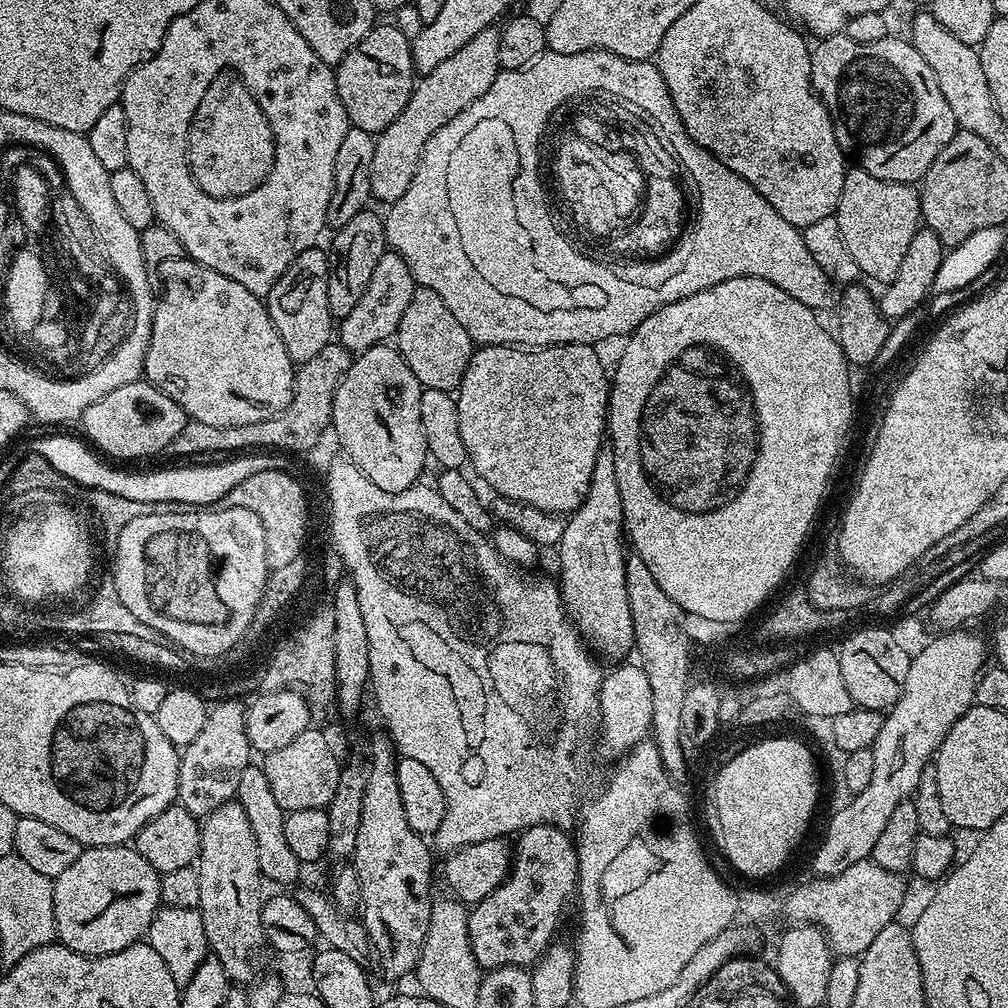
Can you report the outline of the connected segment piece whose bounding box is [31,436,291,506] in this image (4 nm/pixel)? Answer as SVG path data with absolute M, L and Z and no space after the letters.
M44 436L36 439L31 451L45 463L66 474L72 481L87 488L96 488L112 492L116 496L123 496L128 500L144 502L186 502L193 506L210 506L238 485L239 482L250 478L252 474L261 473L262 470L287 471L291 465L289 457L282 454L240 454L226 458L224 462L202 464L200 466L182 466L180 468L164 468L148 472L128 472L108 466L101 457L83 440L72 436Z

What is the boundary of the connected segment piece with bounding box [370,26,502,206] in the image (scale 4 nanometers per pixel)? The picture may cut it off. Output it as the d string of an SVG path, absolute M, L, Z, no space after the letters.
M493 26L482 30L482 34L474 34L458 54L450 54L446 62L441 62L435 70L423 73L417 79L416 86L410 94L410 102L390 126L386 126L376 136L374 162L370 162L370 186L372 196L380 199L384 206L391 206L402 194L406 194L414 174L418 170L418 162L422 158L422 150L426 150L426 142L446 122L453 120L466 106L478 102L482 94L494 86L494 78L501 72L498 46L500 45L500 28Z

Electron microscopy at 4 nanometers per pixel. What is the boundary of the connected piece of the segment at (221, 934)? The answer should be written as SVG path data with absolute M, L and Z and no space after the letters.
M230 799L218 806L218 810L203 817L198 871L198 911L202 926L205 927L207 947L211 955L222 962L233 985L251 985L265 971L266 941L260 913L262 877L258 866L258 846L254 843L254 830L250 830L250 818L246 818L246 810L242 810L239 800Z

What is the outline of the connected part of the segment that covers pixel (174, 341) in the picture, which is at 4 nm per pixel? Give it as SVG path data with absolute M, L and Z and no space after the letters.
M187 258L161 264L158 272L164 279L164 297L161 300L159 297L158 303L155 305L152 314L152 337L144 355L143 375L148 383L162 389L166 395L173 396L184 407L184 412L189 418L198 422L206 422L206 426L218 426L219 428L246 426L277 416L292 401L292 387L296 385L296 368L290 354L286 354L286 346L282 346L282 338L270 318L265 301L261 297L250 294L250 290L246 290L246 286Z

